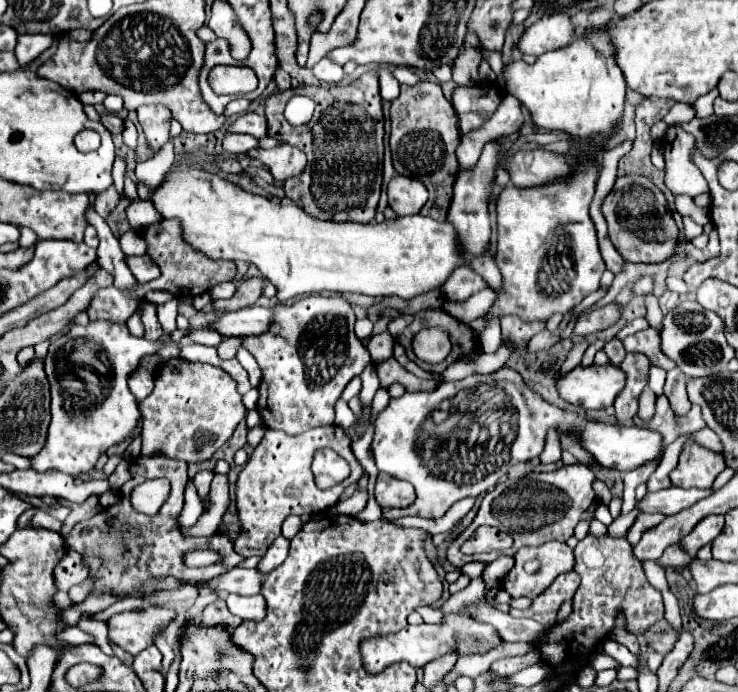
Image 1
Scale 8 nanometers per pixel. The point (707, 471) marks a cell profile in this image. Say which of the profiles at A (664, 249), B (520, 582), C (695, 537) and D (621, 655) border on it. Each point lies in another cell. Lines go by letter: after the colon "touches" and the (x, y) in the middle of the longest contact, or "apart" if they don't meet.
A: apart
B: apart
C: apart
D: apart

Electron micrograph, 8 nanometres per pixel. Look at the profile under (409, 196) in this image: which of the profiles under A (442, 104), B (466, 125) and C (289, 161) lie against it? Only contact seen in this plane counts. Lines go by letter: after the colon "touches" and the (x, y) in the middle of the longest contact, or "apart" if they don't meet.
A: touches (424, 186)
B: apart
C: apart

